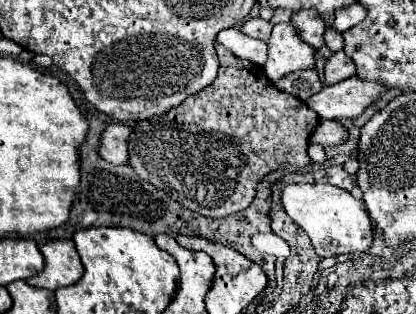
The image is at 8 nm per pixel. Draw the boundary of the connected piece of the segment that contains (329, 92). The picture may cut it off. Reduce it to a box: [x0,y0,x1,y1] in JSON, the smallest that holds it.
[306,76,388,120]

